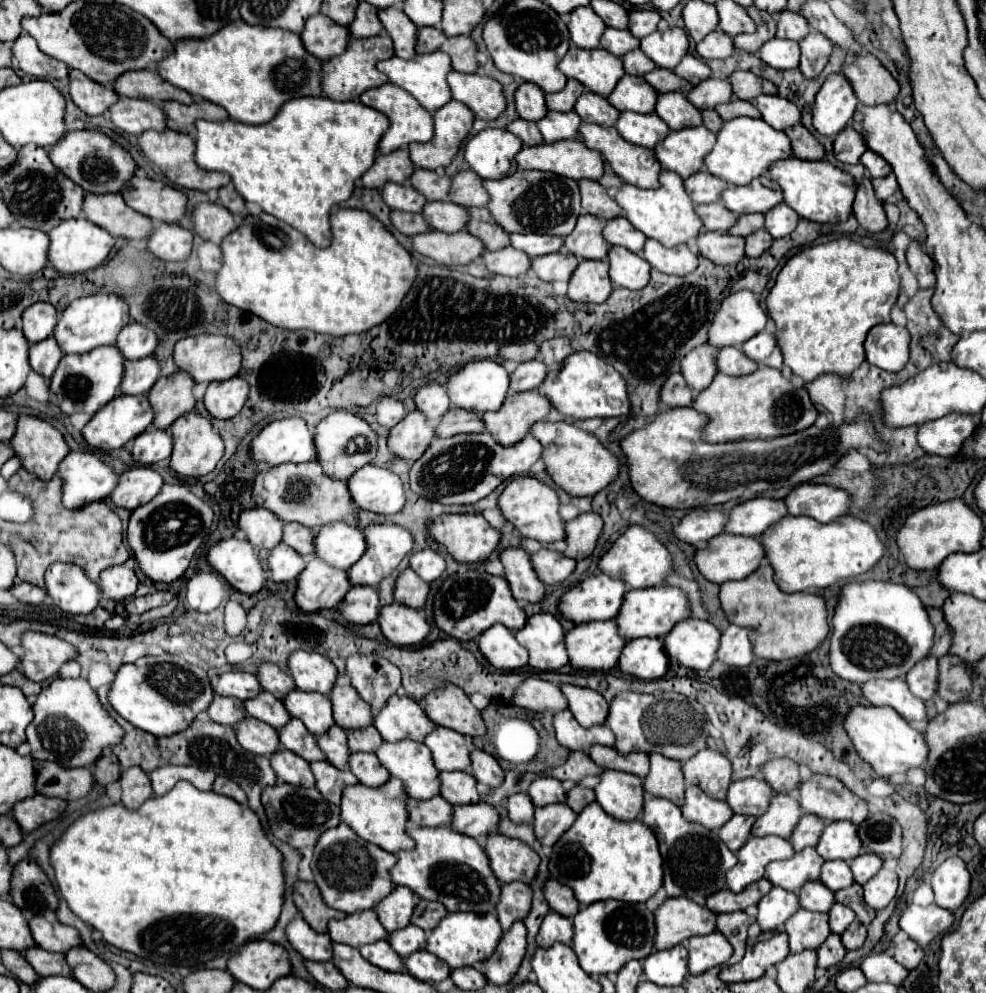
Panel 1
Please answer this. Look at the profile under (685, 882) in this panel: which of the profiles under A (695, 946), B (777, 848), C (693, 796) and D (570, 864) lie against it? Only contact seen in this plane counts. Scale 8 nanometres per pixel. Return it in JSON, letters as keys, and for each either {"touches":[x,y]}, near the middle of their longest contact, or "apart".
{"A":"apart","B":{"touches":[729,869]},"C":{"touches":[696,822]},"D":{"touches":[658,847]}}

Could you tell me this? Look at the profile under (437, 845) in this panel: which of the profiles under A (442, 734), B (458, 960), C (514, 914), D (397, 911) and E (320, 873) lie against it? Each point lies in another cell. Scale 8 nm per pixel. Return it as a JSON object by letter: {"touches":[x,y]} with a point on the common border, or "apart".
{"A":"apart","B":{"touches":[471,911]},"C":{"touches":[499,897]},"D":{"touches":[409,888]},"E":{"touches":[391,869]}}

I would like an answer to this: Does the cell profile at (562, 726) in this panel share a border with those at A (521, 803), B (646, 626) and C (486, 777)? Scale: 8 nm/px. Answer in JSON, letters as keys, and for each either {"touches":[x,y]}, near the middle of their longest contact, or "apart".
{"A":"apart","B":"apart","C":"apart"}

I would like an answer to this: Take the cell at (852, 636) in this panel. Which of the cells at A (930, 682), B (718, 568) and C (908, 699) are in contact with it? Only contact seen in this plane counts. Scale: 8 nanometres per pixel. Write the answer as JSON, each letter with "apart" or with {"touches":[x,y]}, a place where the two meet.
{"A":{"touches":[915,663]},"B":"apart","C":{"touches":[883,678]}}

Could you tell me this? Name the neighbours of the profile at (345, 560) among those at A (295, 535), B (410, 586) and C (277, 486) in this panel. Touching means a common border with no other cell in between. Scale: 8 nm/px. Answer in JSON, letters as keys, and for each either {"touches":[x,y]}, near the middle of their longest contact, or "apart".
{"A":{"touches":[312,543]},"B":"apart","C":{"touches":[336,521]}}

